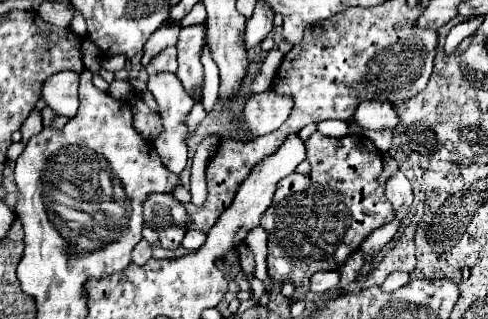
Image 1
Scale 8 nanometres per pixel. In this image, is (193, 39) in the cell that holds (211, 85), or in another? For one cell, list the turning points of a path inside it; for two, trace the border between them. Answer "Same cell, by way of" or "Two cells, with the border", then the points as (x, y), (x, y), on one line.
Two cells, with the border (201, 95), (202, 88), (204, 85), (204, 67), (203, 62), (201, 61), (201, 55), (203, 54), (204, 46), (207, 45)

